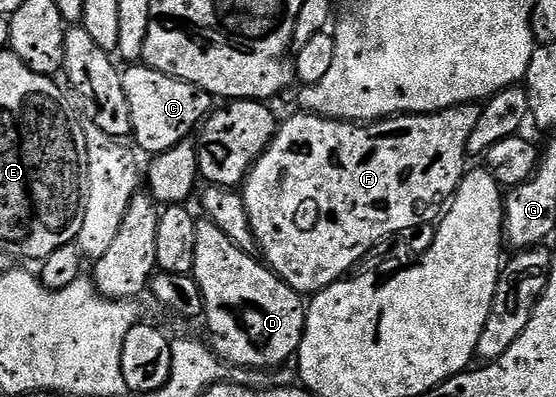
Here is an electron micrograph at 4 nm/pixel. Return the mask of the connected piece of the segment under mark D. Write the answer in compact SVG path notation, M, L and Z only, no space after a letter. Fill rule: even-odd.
M203 219L199 221L197 227L197 259L195 260L194 271L195 282L201 287L201 295L203 296L203 317L207 321L207 329L212 333L209 338L209 344L228 365L239 365L243 369L277 369L288 364L287 361L296 356L301 347L301 339L305 331L305 323L307 322L307 305L304 298L296 293L294 289L280 279L280 277L271 270L258 256L241 251L241 247L234 245L229 239L229 235L225 235L225 231L221 231L221 227L217 227L212 221Z

